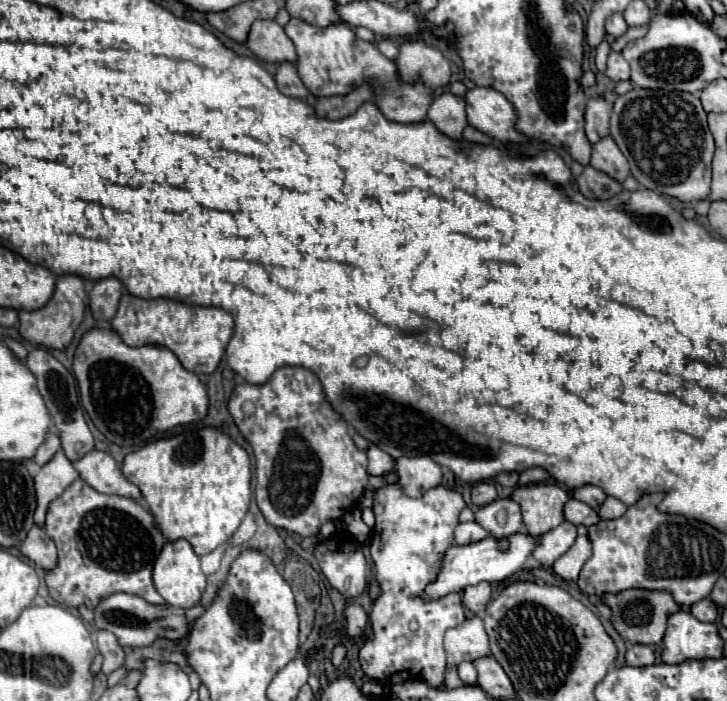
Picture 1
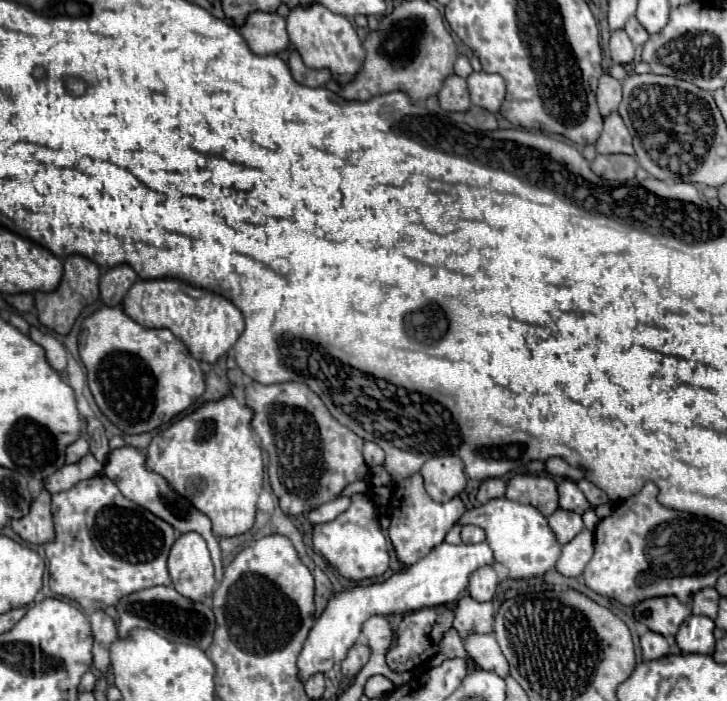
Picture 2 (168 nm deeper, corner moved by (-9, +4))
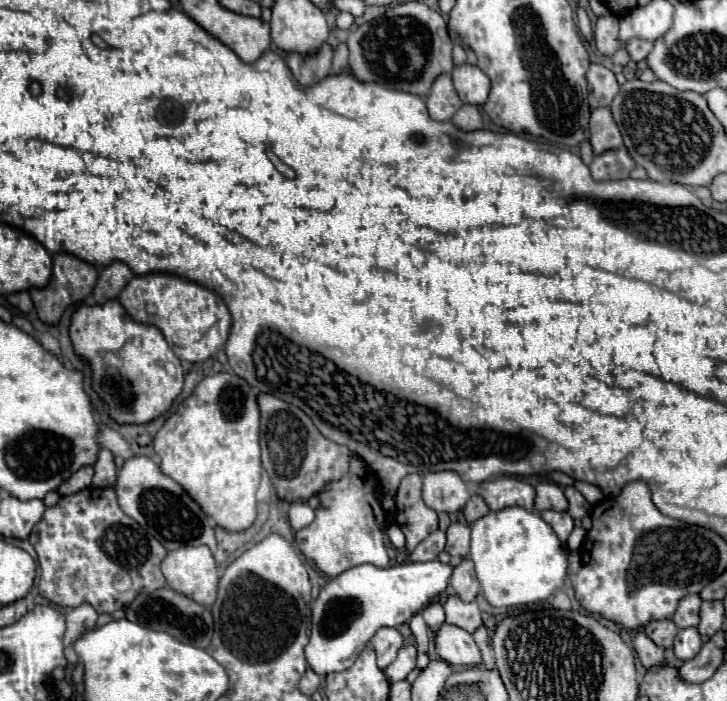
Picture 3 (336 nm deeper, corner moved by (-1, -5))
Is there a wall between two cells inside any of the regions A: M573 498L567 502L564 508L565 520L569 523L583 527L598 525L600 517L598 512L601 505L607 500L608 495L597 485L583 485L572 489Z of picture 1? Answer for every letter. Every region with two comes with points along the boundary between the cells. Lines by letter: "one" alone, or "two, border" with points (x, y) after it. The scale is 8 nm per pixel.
A: two, border (573, 498), (586, 502), (597, 512)

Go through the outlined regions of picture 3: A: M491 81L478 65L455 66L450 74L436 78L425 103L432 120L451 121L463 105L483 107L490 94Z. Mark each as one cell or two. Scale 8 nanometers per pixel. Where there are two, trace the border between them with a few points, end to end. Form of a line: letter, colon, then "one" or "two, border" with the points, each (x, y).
A: two, border (450, 74), (453, 88), (463, 104)

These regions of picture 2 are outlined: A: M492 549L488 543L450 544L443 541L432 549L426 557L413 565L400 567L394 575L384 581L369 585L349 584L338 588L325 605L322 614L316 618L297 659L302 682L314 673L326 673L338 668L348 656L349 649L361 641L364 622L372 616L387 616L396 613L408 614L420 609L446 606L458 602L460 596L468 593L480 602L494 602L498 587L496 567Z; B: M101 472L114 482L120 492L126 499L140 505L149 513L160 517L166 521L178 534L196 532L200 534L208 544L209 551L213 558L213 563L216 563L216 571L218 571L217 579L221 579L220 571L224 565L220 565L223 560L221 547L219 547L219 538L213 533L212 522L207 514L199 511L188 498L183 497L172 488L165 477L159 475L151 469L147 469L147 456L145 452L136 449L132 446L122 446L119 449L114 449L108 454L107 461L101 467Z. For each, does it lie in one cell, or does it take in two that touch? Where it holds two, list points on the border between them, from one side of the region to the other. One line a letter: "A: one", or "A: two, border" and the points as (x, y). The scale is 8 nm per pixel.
A: two, border (493, 566), (483, 564), (476, 568), (469, 575), (466, 592)
B: one

